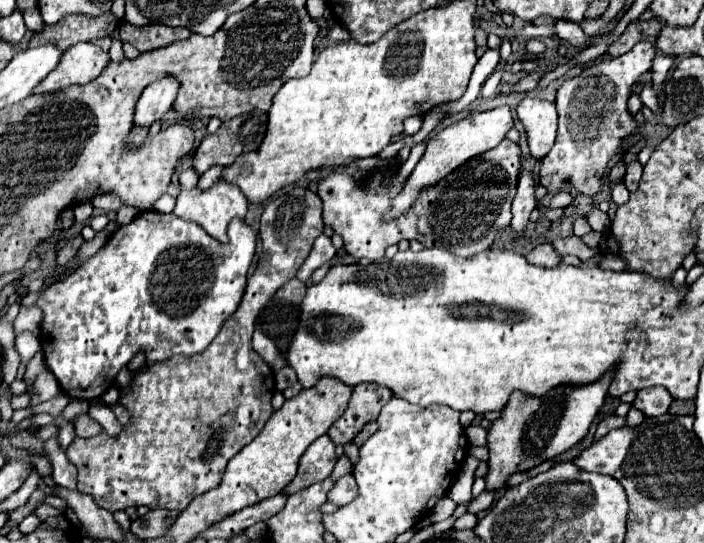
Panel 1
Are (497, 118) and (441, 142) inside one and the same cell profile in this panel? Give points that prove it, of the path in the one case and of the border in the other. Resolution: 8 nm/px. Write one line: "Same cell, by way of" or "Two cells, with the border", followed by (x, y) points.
Same cell, by way of (469, 137)

